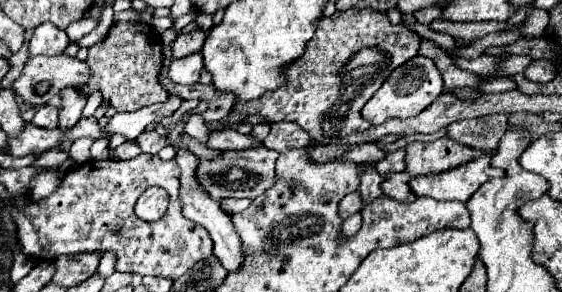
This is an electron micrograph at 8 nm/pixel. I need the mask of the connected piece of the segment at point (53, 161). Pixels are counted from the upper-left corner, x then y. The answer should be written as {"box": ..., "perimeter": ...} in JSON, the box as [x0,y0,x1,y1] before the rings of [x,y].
{"box":[32,148,69,170],"perimeter":[[[58,148],[51,149],[40,155],[36,162],[32,164],[34,167],[48,167],[48,169],[56,170],[60,165],[69,158],[67,152]]]}

